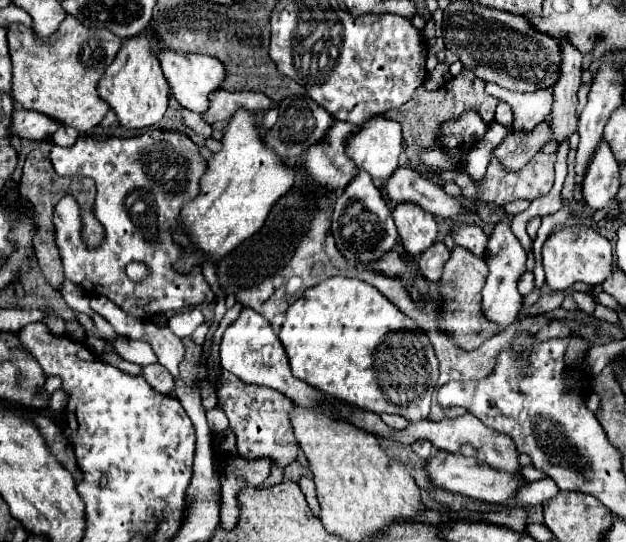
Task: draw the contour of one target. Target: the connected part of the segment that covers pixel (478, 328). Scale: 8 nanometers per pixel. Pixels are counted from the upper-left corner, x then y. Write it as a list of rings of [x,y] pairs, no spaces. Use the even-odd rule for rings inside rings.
[[[455,247],[451,251],[449,261],[443,267],[443,275],[439,281],[441,295],[441,319],[445,335],[463,351],[473,351],[491,337],[495,331],[495,323],[487,321],[481,313],[481,289],[487,279],[487,263],[483,257],[475,257],[463,247]],[[472,338],[472,339],[471,339]]]

